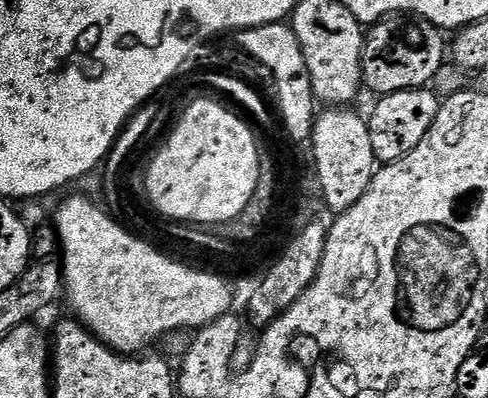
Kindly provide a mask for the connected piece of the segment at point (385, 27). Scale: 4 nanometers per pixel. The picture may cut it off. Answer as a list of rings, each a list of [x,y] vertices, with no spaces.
[[[385,19],[369,28],[364,38],[362,81],[376,95],[397,93],[407,89],[431,86],[440,73],[446,57],[445,34],[423,19],[409,20],[409,25],[399,25],[399,20]]]

